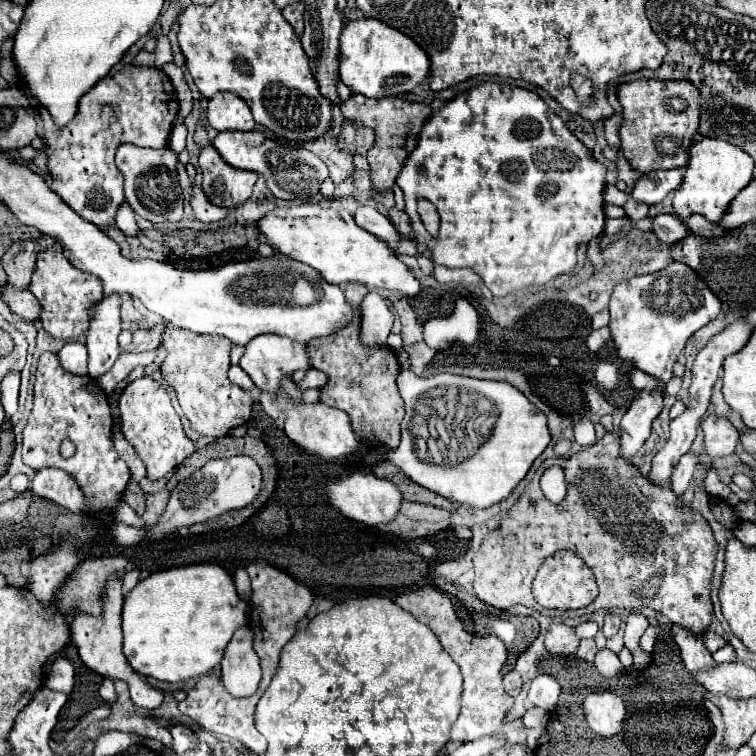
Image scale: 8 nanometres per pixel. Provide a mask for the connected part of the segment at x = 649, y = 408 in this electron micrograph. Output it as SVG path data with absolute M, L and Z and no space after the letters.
M640 391L620 423L620 457L630 461L636 451L646 443L652 421L662 411L660 391Z

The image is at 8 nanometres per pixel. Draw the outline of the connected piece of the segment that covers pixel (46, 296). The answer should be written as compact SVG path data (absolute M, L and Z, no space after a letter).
M54 245L52 249L40 253L29 290L40 299L40 303L44 307L44 311L40 315L43 327L51 336L62 339L62 341L68 341L68 339L74 339L74 337L86 333L86 329L90 325L86 307L92 301L101 300L103 297L101 280L96 275L76 269L60 251L60 245Z

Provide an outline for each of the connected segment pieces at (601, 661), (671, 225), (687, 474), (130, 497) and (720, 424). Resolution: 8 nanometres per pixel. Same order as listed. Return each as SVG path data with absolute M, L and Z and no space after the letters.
M600 649L594 657L594 665L596 665L598 673L604 677L616 677L624 671L624 665L620 663L618 655L610 649Z
M658 215L652 231L656 233L656 237L662 243L668 243L668 245L676 245L678 241L682 241L684 237L690 235L688 227L680 219L676 219L674 215Z
M688 451L680 459L680 463L674 467L674 473L672 473L672 491L676 491L676 495L684 493L684 489L688 487L692 475L694 475L696 465L698 465L698 457L692 451Z
M130 481L130 483L128 483L122 499L124 499L138 515L142 515L144 507L146 507L146 493L142 491L142 487L140 487L136 481Z
M710 415L702 421L704 431L704 447L710 457L724 457L736 451L740 441L740 431L726 419Z

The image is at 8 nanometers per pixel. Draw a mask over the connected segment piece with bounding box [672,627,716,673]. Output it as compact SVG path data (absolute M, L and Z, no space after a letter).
M672 627L672 631L674 631L674 641L680 647L682 661L690 673L708 671L716 665L712 653L702 643L702 637L688 635L688 631L684 631L682 627Z

